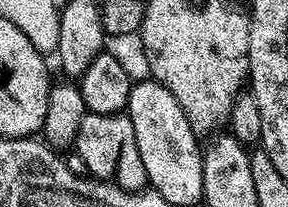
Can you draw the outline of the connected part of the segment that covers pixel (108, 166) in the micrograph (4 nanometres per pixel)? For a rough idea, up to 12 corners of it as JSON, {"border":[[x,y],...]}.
{"border":[[130,115],[81,121],[90,174],[126,191],[148,186]]}

